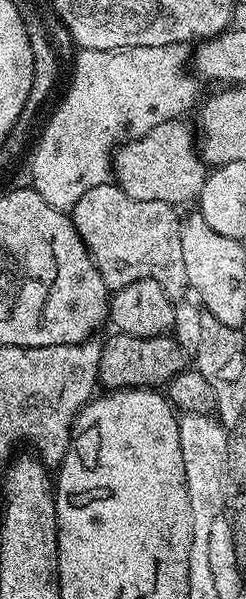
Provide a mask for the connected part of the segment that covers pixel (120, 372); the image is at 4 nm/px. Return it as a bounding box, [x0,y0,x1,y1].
[98,332,189,391]

